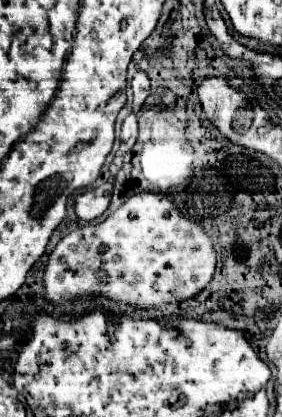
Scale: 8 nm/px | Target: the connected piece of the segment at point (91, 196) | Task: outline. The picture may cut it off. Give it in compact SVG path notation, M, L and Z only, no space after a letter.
M104 183L98 189L90 189L86 193L82 193L82 197L76 197L76 215L78 219L84 221L92 221L96 217L100 217L108 203L110 203L110 195L112 195L112 183Z

